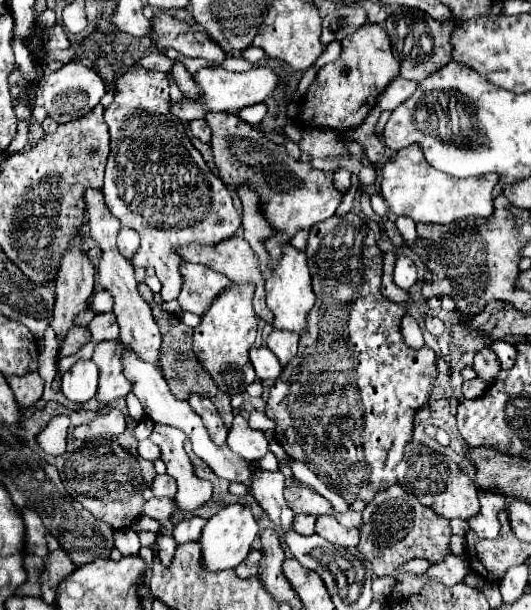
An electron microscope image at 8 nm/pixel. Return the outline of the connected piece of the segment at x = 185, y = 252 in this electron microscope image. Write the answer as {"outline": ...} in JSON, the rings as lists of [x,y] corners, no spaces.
{"outline":[[[234,235],[232,239],[224,239],[224,243],[216,243],[216,245],[200,245],[200,243],[192,243],[188,247],[180,247],[180,257],[184,261],[192,261],[192,263],[202,263],[222,275],[226,275],[232,283],[246,283],[246,281],[252,281],[256,283],[256,295],[254,295],[254,309],[256,309],[256,315],[266,321],[266,323],[272,323],[272,313],[270,309],[266,307],[264,303],[264,279],[260,275],[260,267],[258,267],[258,257],[256,253],[250,249],[248,241],[242,239],[242,235]]]}

